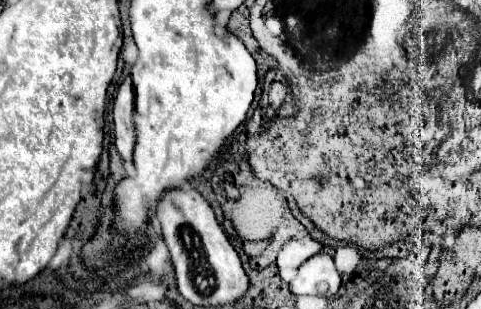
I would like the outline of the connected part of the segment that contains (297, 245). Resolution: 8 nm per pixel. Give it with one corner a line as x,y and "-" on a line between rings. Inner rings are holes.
301,237
301,239
289,239
283,249
279,251
277,257
277,265
279,265
279,273
283,275
283,279
289,281
289,277
293,277
293,273
313,255
317,255
323,249
323,245
319,241
315,241
313,237

